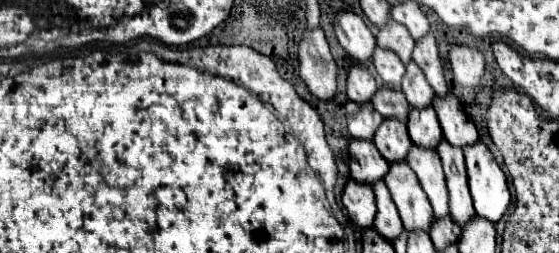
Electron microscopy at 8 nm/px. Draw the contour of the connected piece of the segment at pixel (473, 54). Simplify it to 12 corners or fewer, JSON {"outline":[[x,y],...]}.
{"outline":[[450,47],[454,81],[476,87],[484,75],[478,49]]}

